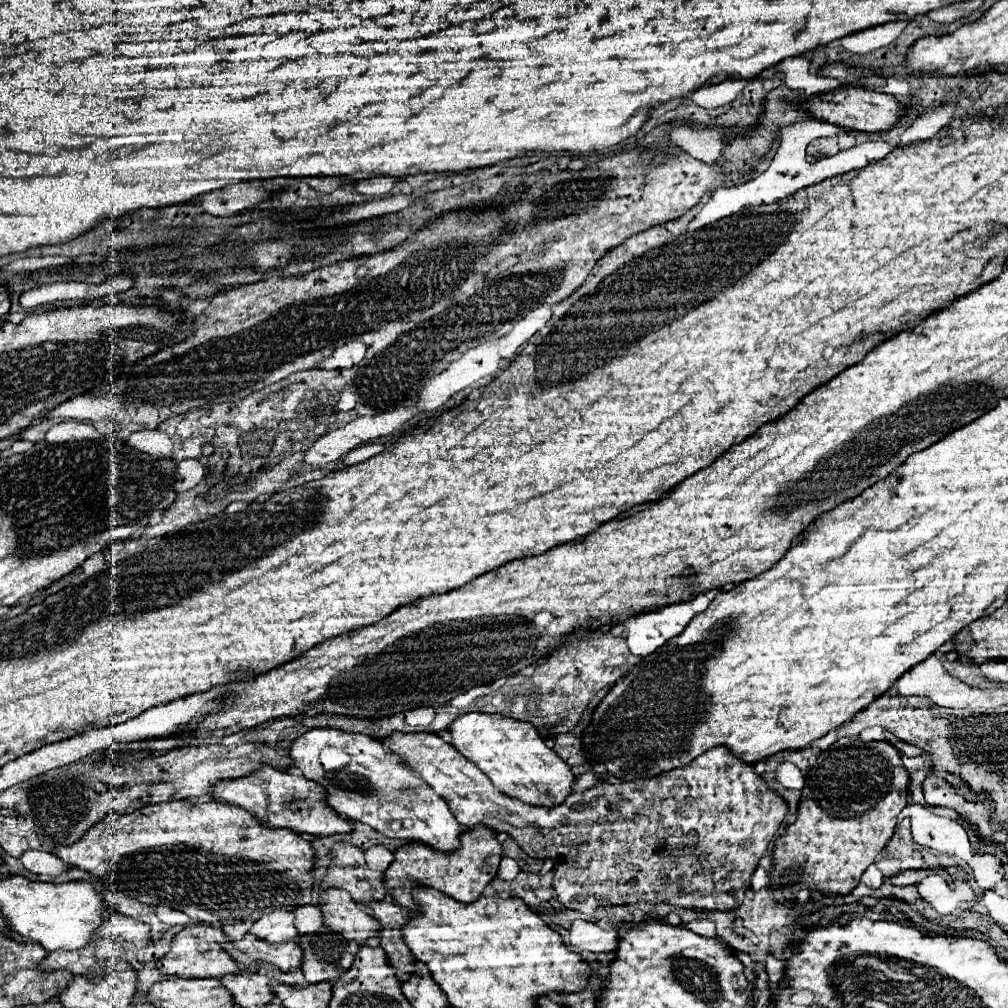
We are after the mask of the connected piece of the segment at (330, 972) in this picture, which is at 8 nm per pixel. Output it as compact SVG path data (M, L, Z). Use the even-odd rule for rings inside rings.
M302 938L300 946L304 950L304 964L302 972L306 982L336 982L346 970L350 970L354 956L348 950L348 942L326 942L314 938Z

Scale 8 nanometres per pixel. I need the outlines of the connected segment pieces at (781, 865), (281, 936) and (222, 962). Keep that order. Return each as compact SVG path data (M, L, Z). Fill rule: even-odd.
M840 738L832 744L832 748L820 752L816 764L806 772L806 786L802 788L802 798L800 798L800 806L796 812L796 822L792 826L786 828L786 832L776 840L774 844L774 854L772 854L772 872L770 872L770 888L784 888L784 886L800 886L800 888L808 888L808 890L818 890L824 894L848 894L850 890L854 890L860 882L862 872L874 864L876 856L884 850L884 846L888 844L888 840L894 834L896 822L898 822L898 814L902 812L902 808L908 804L908 772L902 766L902 758L898 754L898 750L888 744L888 742L864 742L860 738Z
M274 910L274 912L262 916L258 922L252 924L250 932L256 938L266 940L270 944L296 940L296 936L298 936L298 930L294 928L294 914L282 912L282 910Z
M192 924L184 928L172 944L172 950L162 958L156 968L168 976L180 976L180 978L222 978L226 974L238 974L242 968L230 958L228 952L218 948L218 930L214 926L204 924Z

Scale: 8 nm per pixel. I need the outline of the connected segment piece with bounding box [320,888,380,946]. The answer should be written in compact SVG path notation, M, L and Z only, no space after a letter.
M332 888L324 894L330 898L328 904L320 906L326 928L342 934L348 942L356 942L358 946L364 946L368 938L380 936L380 922L354 902L348 892Z

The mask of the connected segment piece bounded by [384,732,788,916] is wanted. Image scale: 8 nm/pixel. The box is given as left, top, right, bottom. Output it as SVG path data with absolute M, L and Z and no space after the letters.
M394 732L390 738L384 740L384 744L388 748L392 748L396 754L400 754L404 758L404 762L424 780L428 782L436 794L440 794L448 806L452 808L452 812L456 814L458 822L466 828L474 828L476 824L484 824L486 828L494 830L494 832L504 832L508 834L510 838L516 840L516 844L532 858L538 858L538 860L552 860L554 862L554 890L556 890L556 896L558 896L558 902L564 906L564 908L570 908L570 910L576 910L576 912L582 912L586 916L594 916L598 906L600 908L608 908L608 906L632 906L632 904L638 904L638 902L646 902L646 904L660 904L660 902L666 902L666 904L672 904L674 908L688 908L688 910L736 910L742 902L742 896L744 892L750 888L750 876L752 872L756 870L760 858L766 854L768 850L768 844L770 840L774 838L776 830L780 828L786 812L788 812L788 806L786 802L772 790L766 788L766 782L754 774L754 766L750 764L744 764L742 760L736 760L736 756L732 756L732 752L724 750L724 748L712 748L708 750L706 754L702 754L700 758L692 760L690 764L682 766L682 768L674 768L672 772L664 772L652 780L636 780L636 782L604 782L602 784L602 796L600 796L600 784L596 784L592 790L588 790L586 794L580 792L580 794L570 794L564 804L552 808L552 810L546 810L546 808L532 808L528 804L520 804L518 800L512 800L510 796L504 796L502 792L498 792L492 782L488 780L488 776L476 766L472 764L468 758L464 758L452 744L444 742L438 734L430 734L430 732L416 732L416 734L402 734L402 732Z

